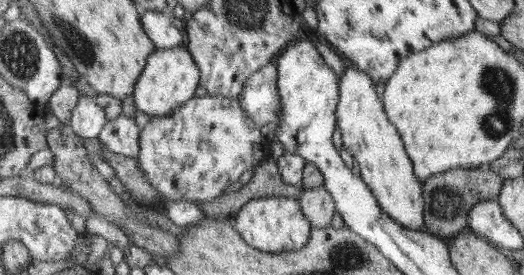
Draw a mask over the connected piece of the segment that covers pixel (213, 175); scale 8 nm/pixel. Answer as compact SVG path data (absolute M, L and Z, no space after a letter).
M206 95L186 101L186 105L169 118L151 117L141 130L141 147L140 168L166 200L206 202L228 193L232 183L238 182L246 171L257 170L269 155L270 140L261 132L257 122L246 114L240 99Z

